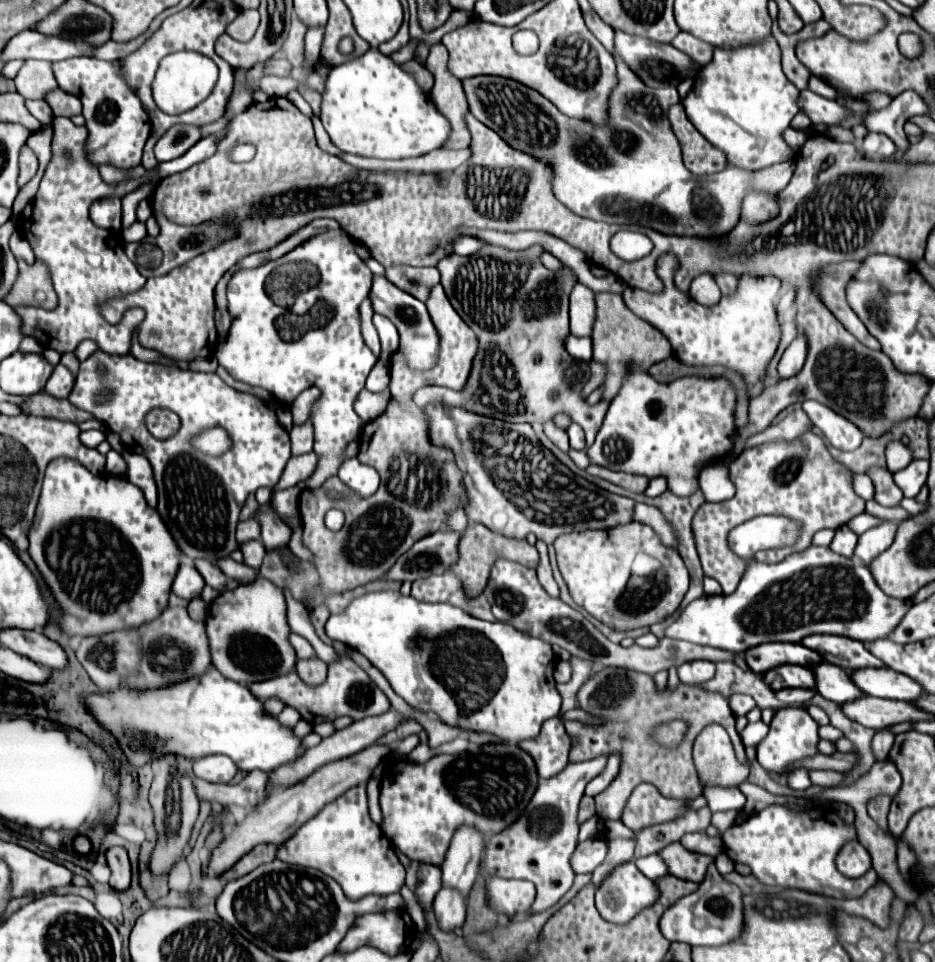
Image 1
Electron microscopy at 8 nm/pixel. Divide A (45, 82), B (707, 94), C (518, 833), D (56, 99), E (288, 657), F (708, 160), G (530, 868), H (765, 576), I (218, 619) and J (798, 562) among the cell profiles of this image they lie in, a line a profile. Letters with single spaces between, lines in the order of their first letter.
A
B
C G
D
E I
F
H J

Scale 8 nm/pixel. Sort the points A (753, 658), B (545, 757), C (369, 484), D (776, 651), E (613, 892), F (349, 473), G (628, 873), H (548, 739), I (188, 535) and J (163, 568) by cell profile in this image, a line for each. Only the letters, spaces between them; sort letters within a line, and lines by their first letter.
A D
B H
C F
E G
I
J

